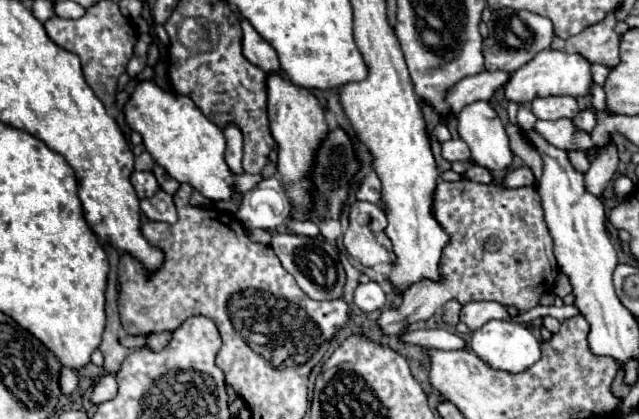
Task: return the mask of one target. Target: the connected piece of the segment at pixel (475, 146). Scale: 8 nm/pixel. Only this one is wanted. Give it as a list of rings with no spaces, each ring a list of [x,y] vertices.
[[[472,102],[458,114],[460,138],[470,146],[472,160],[488,170],[508,168],[512,152],[498,114],[488,102]]]

